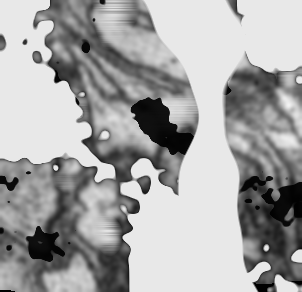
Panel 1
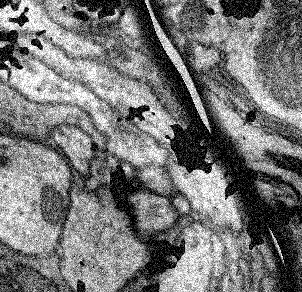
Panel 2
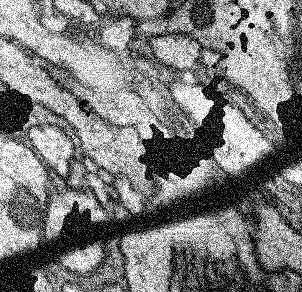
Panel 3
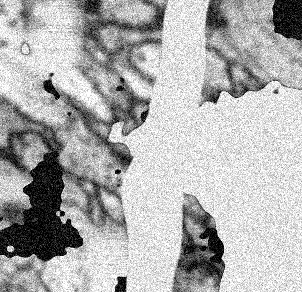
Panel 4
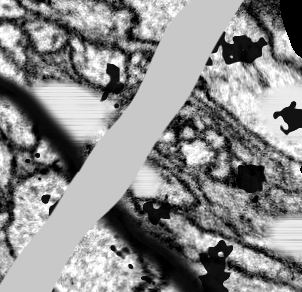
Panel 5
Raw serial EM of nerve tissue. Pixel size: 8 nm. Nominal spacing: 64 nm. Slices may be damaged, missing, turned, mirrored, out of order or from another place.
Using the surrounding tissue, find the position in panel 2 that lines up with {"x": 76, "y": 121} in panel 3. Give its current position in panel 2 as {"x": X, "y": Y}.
{"x": 97, "y": 126}

